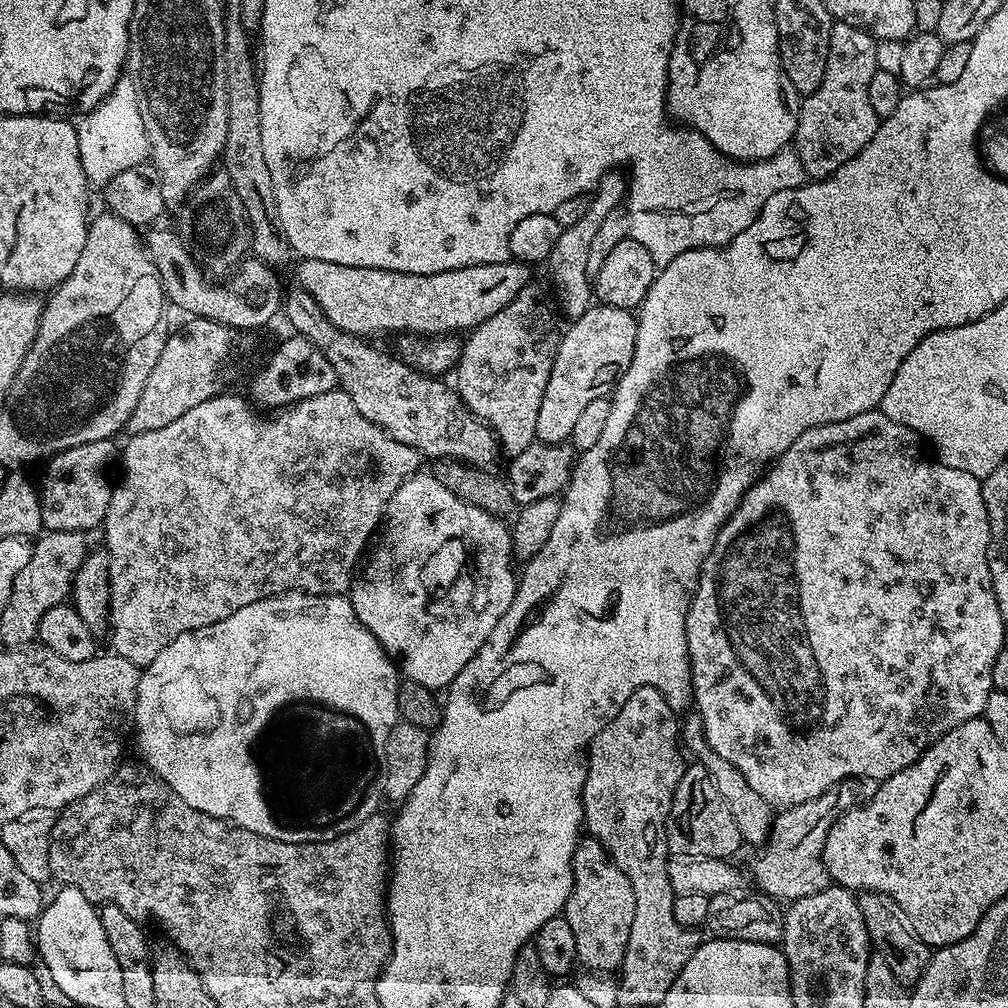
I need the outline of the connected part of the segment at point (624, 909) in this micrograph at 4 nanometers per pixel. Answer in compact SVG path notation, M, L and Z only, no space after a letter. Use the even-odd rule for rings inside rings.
M585 835L576 841L572 859L572 889L562 914L566 922L570 922L570 930L574 934L577 961L581 965L585 964L584 968L589 973L615 973L624 961L626 942L630 942L630 926L634 923L634 889L630 886L630 878L618 870L602 842L593 836Z

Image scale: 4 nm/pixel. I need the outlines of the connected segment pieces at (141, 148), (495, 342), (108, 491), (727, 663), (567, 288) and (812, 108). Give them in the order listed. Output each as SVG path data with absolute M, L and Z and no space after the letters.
M120 79L98 107L79 121L78 150L82 158L82 170L89 185L105 186L116 174L127 167L138 166L149 159L148 139L142 126L142 114L136 105L134 86L127 79Z
M529 284L494 317L471 329L467 333L468 341L463 341L460 360L454 369L454 387L460 394L460 401L472 411L476 419L491 428L496 441L509 457L522 454L526 446L537 443L538 410L542 407L542 394L546 394L546 382L550 382L550 370L560 345L559 328L541 290L535 284Z
M115 439L99 440L98 442L82 442L73 448L56 453L47 461L48 469L44 472L44 485L39 485L40 505L42 506L42 522L49 532L82 532L91 533L91 528L99 529L104 523L110 498L112 497L113 481L108 481L108 471L112 463L118 460L118 444Z
M879 410L806 430L802 438L798 438L798 442L791 444L767 469L766 474L761 475L748 489L747 494L740 499L734 514L720 528L714 546L700 568L700 579L696 581L696 590L686 614L686 646L692 667L694 708L704 723L704 736L708 739L709 746L718 754L722 754L722 758L726 758L730 766L740 771L742 778L746 778L746 782L750 782L750 787L762 798L766 798L766 802L771 804L773 809L783 810L798 806L802 802L810 802L826 790L830 790L830 786L851 776L874 778L881 782L889 780L891 776L906 770L906 766L913 764L935 740L941 740L947 732L962 726L962 722L970 722L984 715L986 698L990 698L994 690L992 686L994 658L998 658L998 654L1006 648L1004 644L1006 629L1003 626L1002 614L999 612L990 578L988 547L992 541L992 535L990 518L986 514L986 502L982 498L982 481L974 474L966 474L966 470L954 470L954 466L946 466L931 455L924 456L923 447L925 448L922 437L914 430L910 430L910 426L902 426L902 422L894 422L894 418L886 418L886 414Z
M610 170L600 179L595 192L591 193L586 215L582 217L582 222L577 222L575 226L563 229L558 243L554 250L550 250L546 261L548 276L552 279L552 284L556 287L556 300L560 303L562 311L568 315L569 321L578 319L582 314L586 314L588 308L594 304L594 284L590 279L590 273L586 266L586 261L590 258L590 246L594 237L598 235L598 229L602 227L602 222L606 219L606 214L617 211L625 203L628 195L628 180L620 170Z
M833 23L830 30L830 54L826 54L826 74L822 74L822 86L800 100L798 126L794 137L794 147L804 167L805 177L812 180L823 180L834 174L838 166L846 166L850 158L854 158L876 136L881 117L874 114L874 106L870 106L870 78L876 73L877 39L869 32L863 32L853 24Z

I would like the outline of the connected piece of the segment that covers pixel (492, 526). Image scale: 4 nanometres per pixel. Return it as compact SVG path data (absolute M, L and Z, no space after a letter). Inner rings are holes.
M421 470L410 478L406 478L406 482L395 485L388 503L386 519L382 524L382 531L375 541L376 549L374 549L374 544L371 551L367 553L358 575L353 579L350 599L354 606L354 614L358 614L358 622L362 622L362 626L366 626L366 630L370 630L370 634L374 634L374 638L378 638L380 645L387 650L397 669L407 679L433 690L447 689L448 685L454 682L454 678L458 678L462 666L466 666L466 662L470 662L470 658L474 658L474 654L478 654L478 650L482 650L482 646L490 638L494 626L498 626L498 618L502 618L502 614L506 614L506 610L510 608L510 602L514 602L518 572L517 569L516 572L512 569L512 564L514 565L512 530L507 523L504 523L505 521L501 517L486 514L486 510L478 510L478 506L470 506L470 502L462 502L462 498L458 498L453 492L446 490L446 486L442 486L442 482L438 482L438 478L434 478L431 471Z

